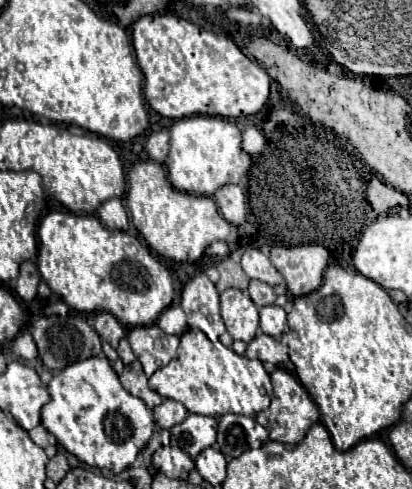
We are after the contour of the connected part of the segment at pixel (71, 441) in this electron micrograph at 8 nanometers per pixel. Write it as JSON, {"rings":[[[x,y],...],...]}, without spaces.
{"rings":[[[106,356],[74,362],[54,374],[48,384],[52,400],[42,408],[42,426],[76,458],[96,468],[122,472],[152,436],[154,418],[146,404],[126,392]]]}

